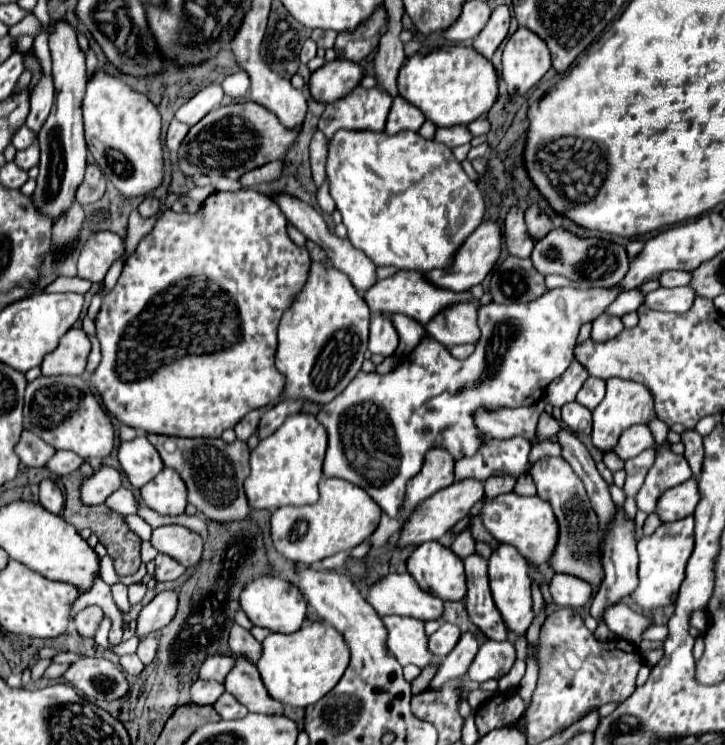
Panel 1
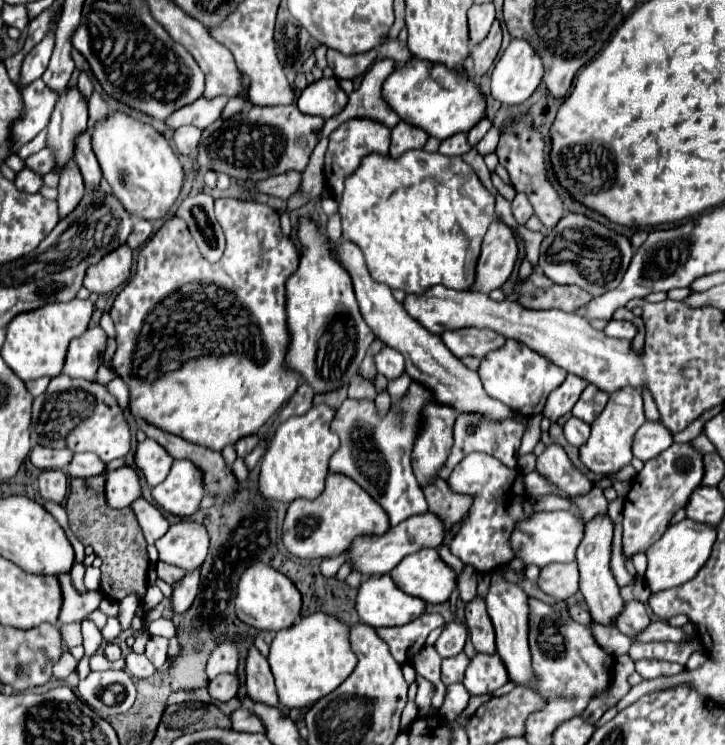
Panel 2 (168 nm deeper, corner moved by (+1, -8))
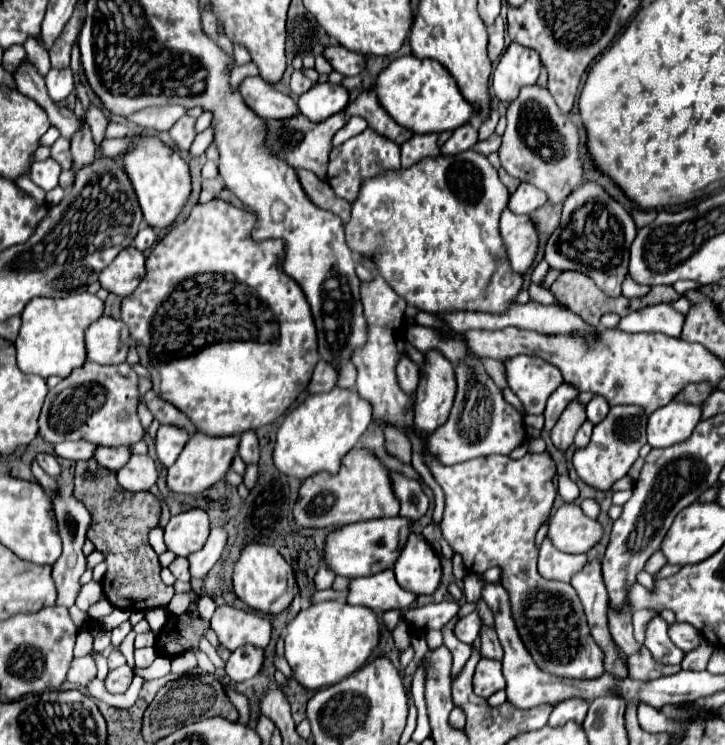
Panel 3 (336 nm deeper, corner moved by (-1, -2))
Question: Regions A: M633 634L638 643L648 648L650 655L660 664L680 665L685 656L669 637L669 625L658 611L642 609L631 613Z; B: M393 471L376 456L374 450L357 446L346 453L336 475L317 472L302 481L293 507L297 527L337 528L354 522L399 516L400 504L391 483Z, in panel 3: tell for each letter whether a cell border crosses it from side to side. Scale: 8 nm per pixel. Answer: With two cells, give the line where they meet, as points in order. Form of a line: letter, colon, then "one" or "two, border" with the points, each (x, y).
A: two, border (658, 615), (655, 615), (646, 624), (643, 643)
B: one

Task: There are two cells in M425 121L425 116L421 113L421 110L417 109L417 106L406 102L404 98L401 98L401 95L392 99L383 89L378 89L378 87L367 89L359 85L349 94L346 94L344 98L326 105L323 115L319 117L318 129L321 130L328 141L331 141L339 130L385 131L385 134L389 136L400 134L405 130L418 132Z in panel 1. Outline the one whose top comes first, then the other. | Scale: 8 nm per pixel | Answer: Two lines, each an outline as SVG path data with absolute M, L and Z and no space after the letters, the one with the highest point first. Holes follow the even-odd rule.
M359 85L344 98L326 105L323 115L319 117L318 129L328 141L331 141L339 130L384 132L392 103L393 99L383 89L367 89Z
M397 95L393 99L391 111L389 111L387 123L385 126L385 134L394 136L405 130L418 132L426 119L421 110L417 106L409 104L401 95Z

